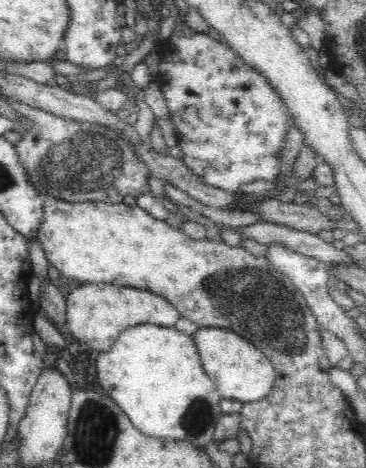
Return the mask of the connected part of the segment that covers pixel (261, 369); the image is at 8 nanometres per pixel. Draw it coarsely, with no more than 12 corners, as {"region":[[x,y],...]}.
{"region":[[225,327],[190,336],[221,399],[257,402],[275,369]]}

